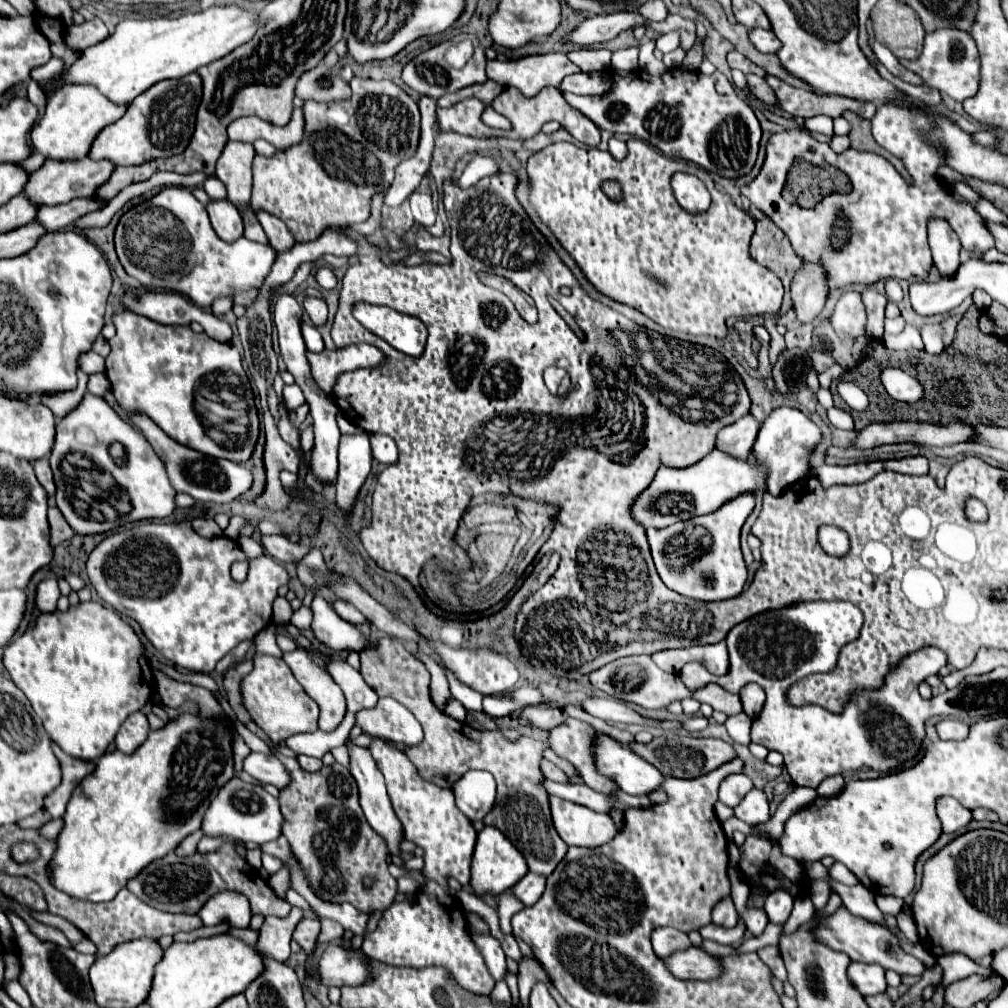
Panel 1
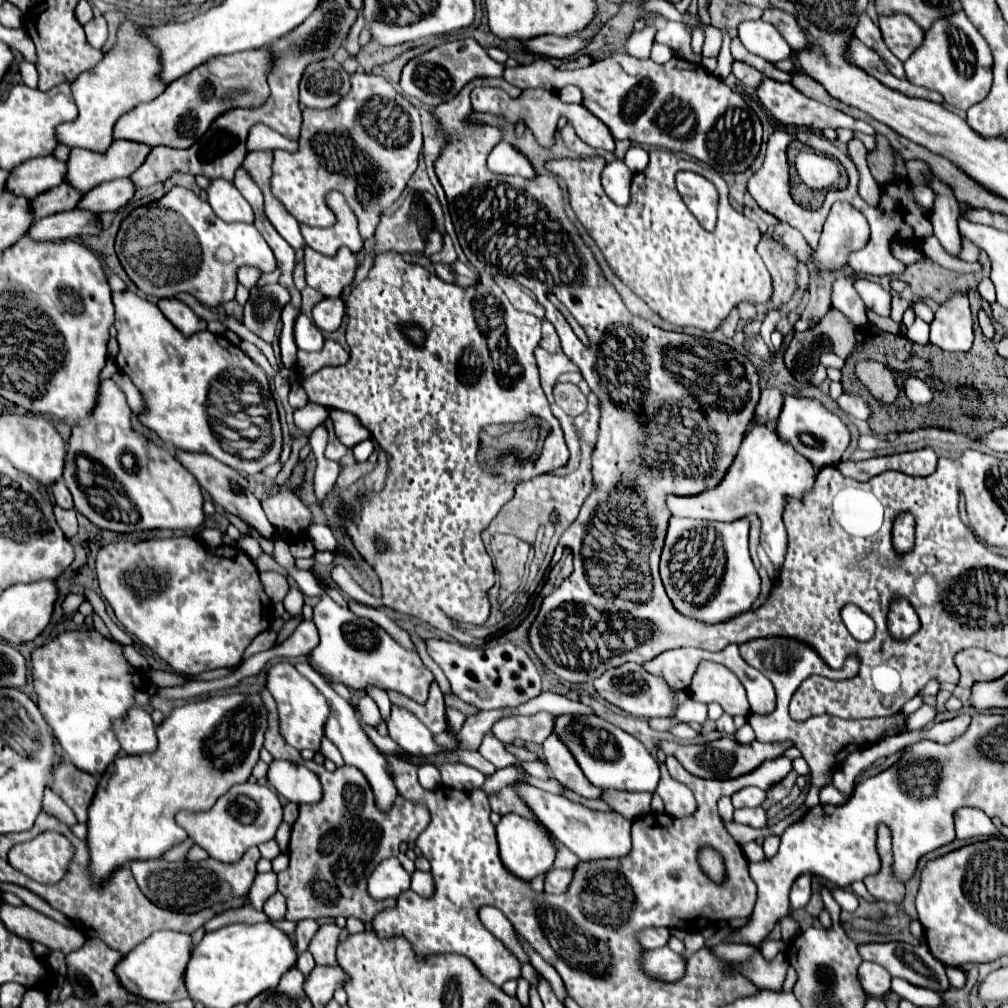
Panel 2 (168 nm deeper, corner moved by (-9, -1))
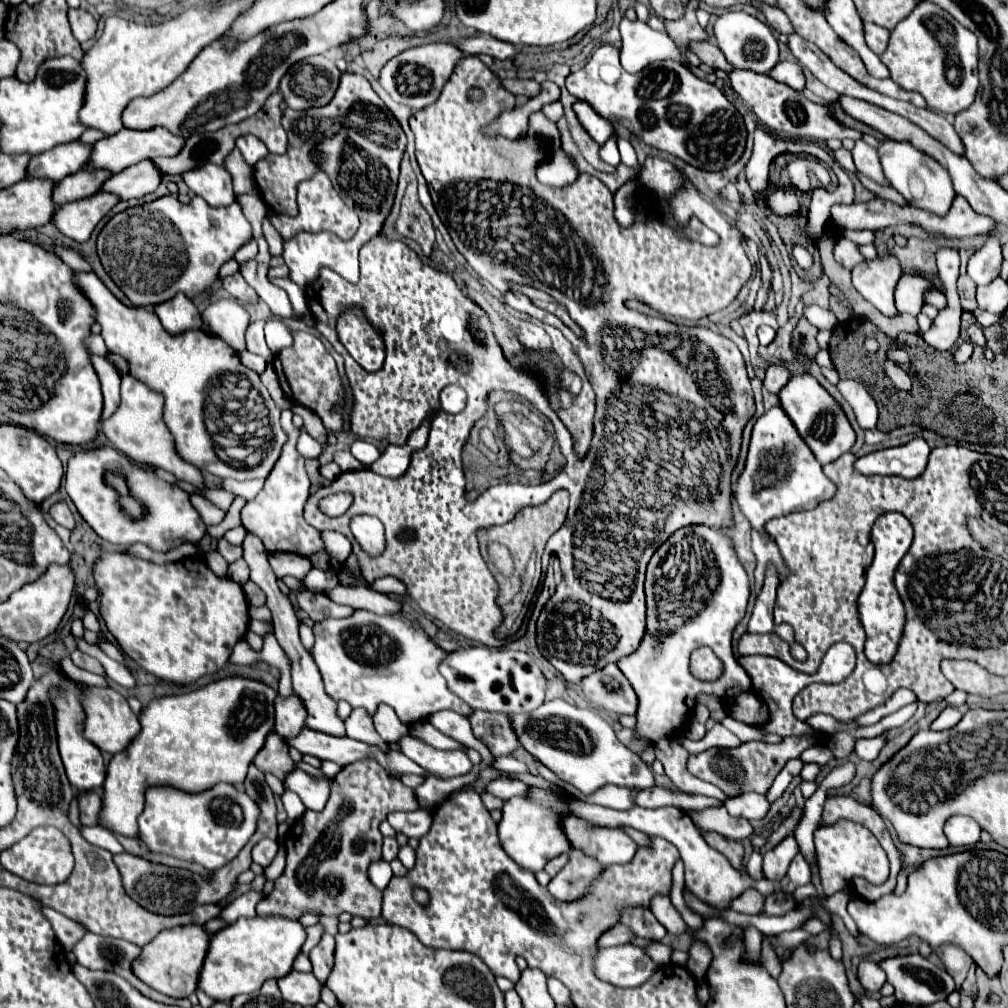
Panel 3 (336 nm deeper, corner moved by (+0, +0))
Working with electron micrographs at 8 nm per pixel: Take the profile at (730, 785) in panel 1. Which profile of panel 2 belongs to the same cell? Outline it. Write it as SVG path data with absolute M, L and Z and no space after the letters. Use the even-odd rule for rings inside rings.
M755 786L743 788L733 796L735 808L755 808L755 806L761 806L763 802L765 802L765 792L761 788L755 788Z

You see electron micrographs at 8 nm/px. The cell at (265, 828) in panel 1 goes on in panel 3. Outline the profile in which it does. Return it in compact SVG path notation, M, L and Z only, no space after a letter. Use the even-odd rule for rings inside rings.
M218 783L214 785L214 789L196 795L182 793L170 787L154 787L146 791L146 807L138 817L138 827L140 839L150 847L150 851L162 851L186 861L196 861L206 871L214 871L230 863L238 855L238 851L250 841L250 837L258 829L258 817L260 807L256 805L256 801L250 799L244 791L238 791L234 785ZM216 797L230 797L242 807L244 821L240 827L222 827L214 821L210 813L210 803Z

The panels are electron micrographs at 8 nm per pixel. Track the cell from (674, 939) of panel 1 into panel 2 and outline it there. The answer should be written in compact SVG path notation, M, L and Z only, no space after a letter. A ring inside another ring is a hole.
M647 928L647 930L641 930L635 938L639 940L639 946L643 950L655 950L655 948L667 946L669 936L671 934L667 928Z

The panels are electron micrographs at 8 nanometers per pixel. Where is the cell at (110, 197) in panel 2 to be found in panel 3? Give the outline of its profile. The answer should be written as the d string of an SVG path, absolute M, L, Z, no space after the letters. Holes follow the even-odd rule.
M140 161L136 165L130 165L126 169L122 169L120 173L110 175L104 185L100 187L102 193L114 193L120 201L126 199L136 199L136 197L144 197L152 191L156 191L156 187L160 185L160 177L162 173L158 173L158 169L154 169L152 161Z

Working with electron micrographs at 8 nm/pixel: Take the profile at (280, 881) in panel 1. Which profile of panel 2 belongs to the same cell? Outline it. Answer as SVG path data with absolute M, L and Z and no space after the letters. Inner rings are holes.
M261 690L261 696L269 708L269 728L265 734L267 752L275 760L287 758L291 762L303 762L323 784L323 800L319 804L299 806L299 818L293 824L289 842L291 864L285 872L279 872L279 892L287 898L285 920L355 916L367 924L377 912L395 906L395 898L373 900L367 894L367 878L381 860L399 854L401 842L415 840L417 834L427 828L427 808L397 796L397 816L389 816L389 812L383 814L383 810L375 806L371 786L367 786L367 780L355 766L341 766L339 770L329 772L313 760L303 760L299 750L287 746L279 734L279 712L273 696L267 690Z

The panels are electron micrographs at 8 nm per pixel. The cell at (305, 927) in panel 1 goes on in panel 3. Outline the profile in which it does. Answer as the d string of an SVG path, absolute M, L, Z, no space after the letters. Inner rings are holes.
M324 933L320 943L310 951L310 961L312 973L318 977L320 983L324 983L334 963L334 937L330 933Z

